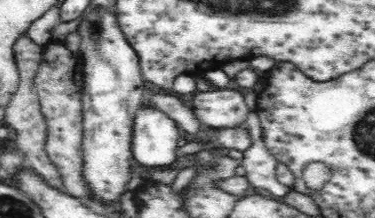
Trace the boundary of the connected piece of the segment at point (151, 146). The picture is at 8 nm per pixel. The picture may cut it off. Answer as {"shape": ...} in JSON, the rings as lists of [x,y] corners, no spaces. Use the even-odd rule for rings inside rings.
{"shape":[[[142,106],[130,127],[130,161],[141,170],[156,170],[174,163],[182,131],[162,111]]]}

